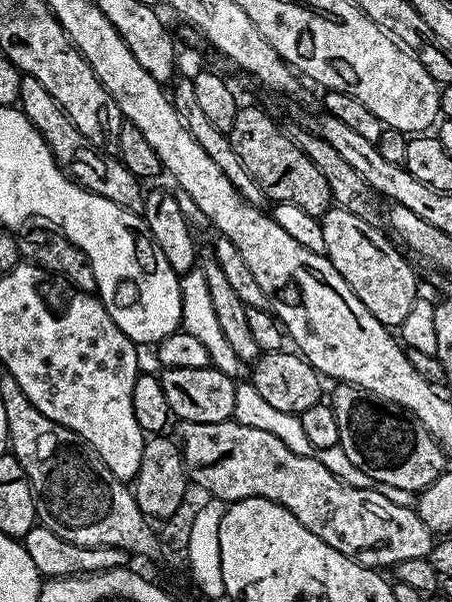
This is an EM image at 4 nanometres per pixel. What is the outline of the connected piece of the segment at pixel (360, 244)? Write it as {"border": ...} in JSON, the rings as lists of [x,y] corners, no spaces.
{"border":[[[331,206],[321,216],[320,222],[324,233],[325,256],[336,273],[340,273],[344,281],[348,281],[352,293],[356,293],[356,297],[364,301],[364,309],[368,309],[368,313],[372,313],[376,321],[380,321],[388,329],[401,328],[408,313],[412,313],[415,299],[420,295],[418,279],[410,268],[411,260],[395,246],[385,230],[382,232],[380,228],[370,224],[369,218],[356,217],[356,213],[348,213],[343,207]]]}

